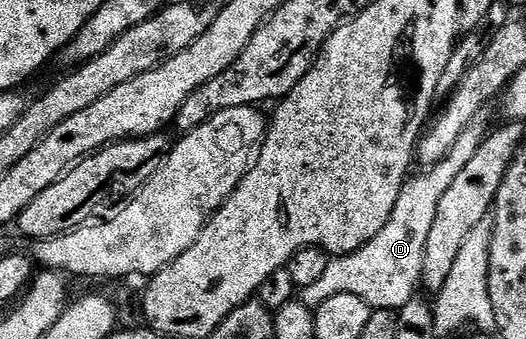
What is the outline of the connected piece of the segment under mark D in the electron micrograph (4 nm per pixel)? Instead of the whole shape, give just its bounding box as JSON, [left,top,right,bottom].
[299,113,491,312]

